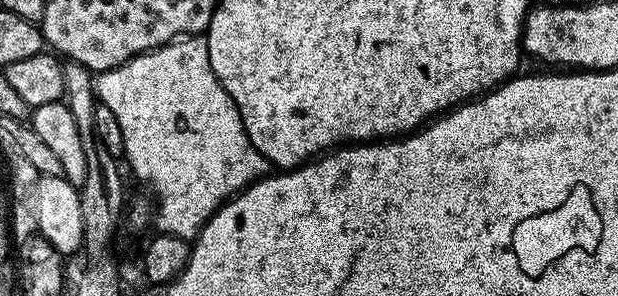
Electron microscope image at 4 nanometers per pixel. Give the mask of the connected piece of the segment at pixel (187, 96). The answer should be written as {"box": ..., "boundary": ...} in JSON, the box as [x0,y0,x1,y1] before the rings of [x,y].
{"box":[94,37,269,240],"boundary":[[[181,37],[156,51],[136,55],[121,67],[99,72],[94,82],[97,100],[118,117],[124,138],[123,158],[156,194],[154,227],[156,223],[159,234],[195,240],[222,204],[269,174],[268,159],[254,149],[230,93],[210,65],[207,38]]]}

